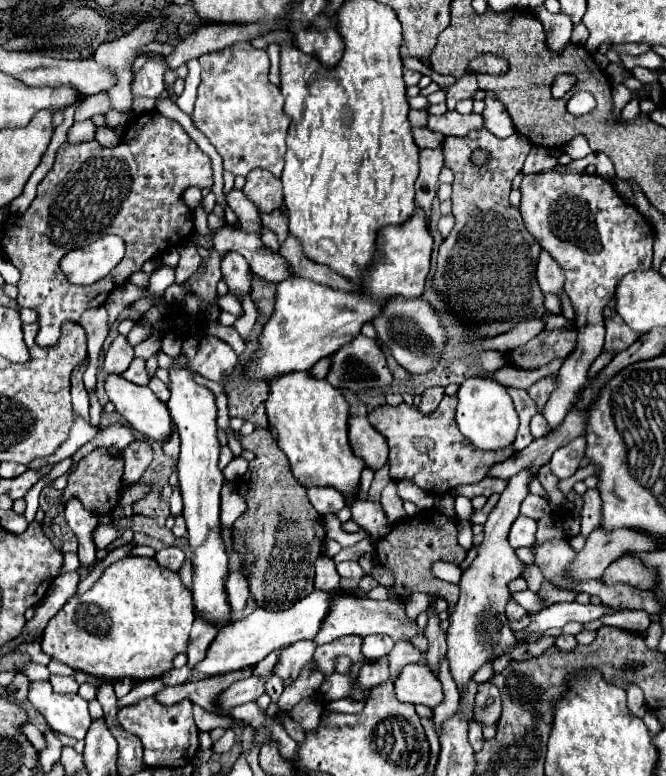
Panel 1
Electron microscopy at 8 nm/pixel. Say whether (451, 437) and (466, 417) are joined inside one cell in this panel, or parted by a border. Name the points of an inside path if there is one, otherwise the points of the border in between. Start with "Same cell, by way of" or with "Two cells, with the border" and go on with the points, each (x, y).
Two cells, with the border (457, 395), (458, 404), (455, 414), (457, 428), (459, 428), (463, 436), (471, 444), (475, 445), (475, 448), (491, 451)

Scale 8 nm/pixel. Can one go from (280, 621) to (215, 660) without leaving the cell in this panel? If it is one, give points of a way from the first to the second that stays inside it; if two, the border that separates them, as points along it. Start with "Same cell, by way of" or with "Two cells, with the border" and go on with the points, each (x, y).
Same cell, by way of (245, 641)

